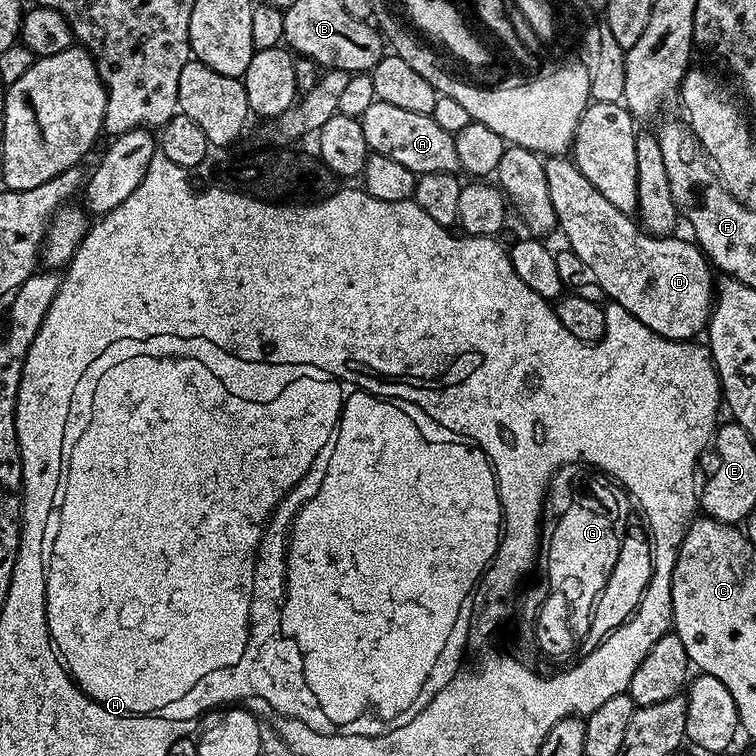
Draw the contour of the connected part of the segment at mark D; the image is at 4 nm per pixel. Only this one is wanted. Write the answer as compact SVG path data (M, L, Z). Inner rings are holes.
M567 155L547 157L544 169L559 231L564 231L573 254L588 267L597 286L609 296L607 299L618 306L626 306L626 310L630 310L630 314L634 314L638 322L650 326L650 330L665 336L667 340L688 342L699 337L696 335L699 332L701 335L707 329L708 318L714 307L714 268L699 247L691 239L679 240L679 235L676 234L654 236L645 232L629 213L618 210L614 202L602 198L594 182L590 182L590 178L586 178L586 174L582 174L582 170L578 170Z

